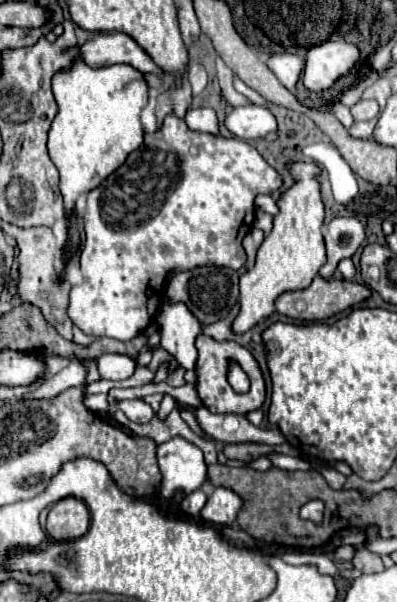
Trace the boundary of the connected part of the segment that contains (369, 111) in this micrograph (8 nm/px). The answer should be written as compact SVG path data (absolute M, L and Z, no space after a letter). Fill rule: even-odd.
M358 101L352 107L352 115L356 121L368 121L378 115L378 103L376 101Z

